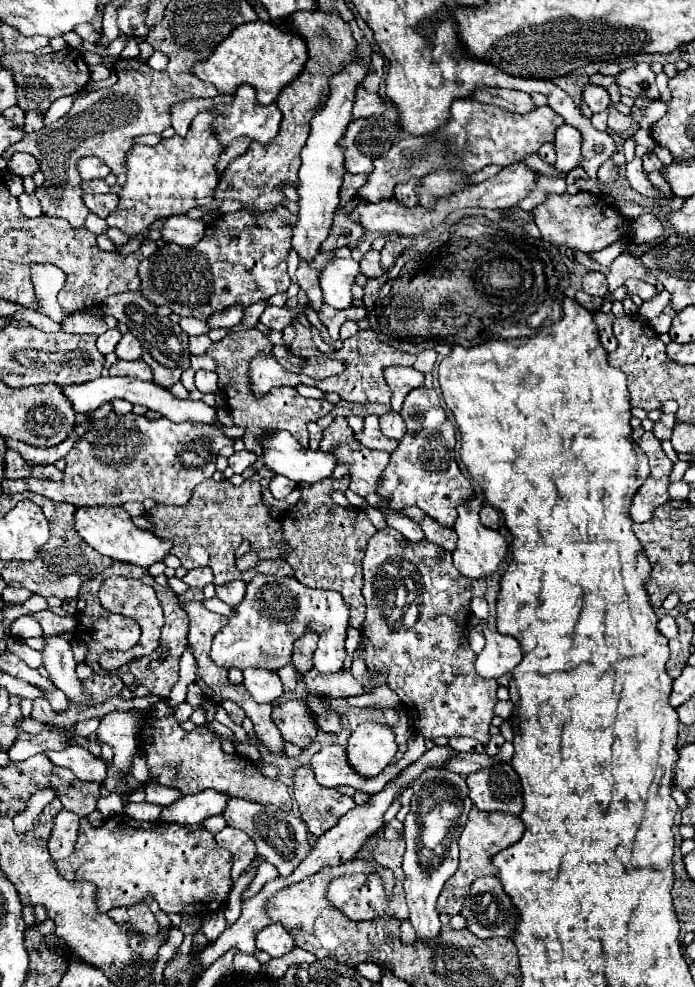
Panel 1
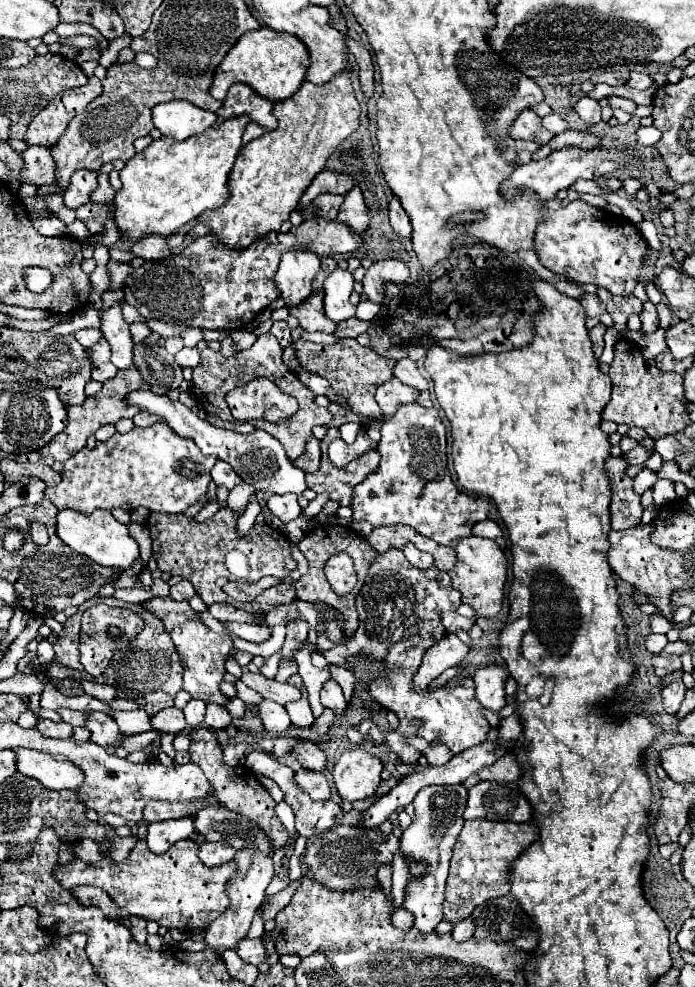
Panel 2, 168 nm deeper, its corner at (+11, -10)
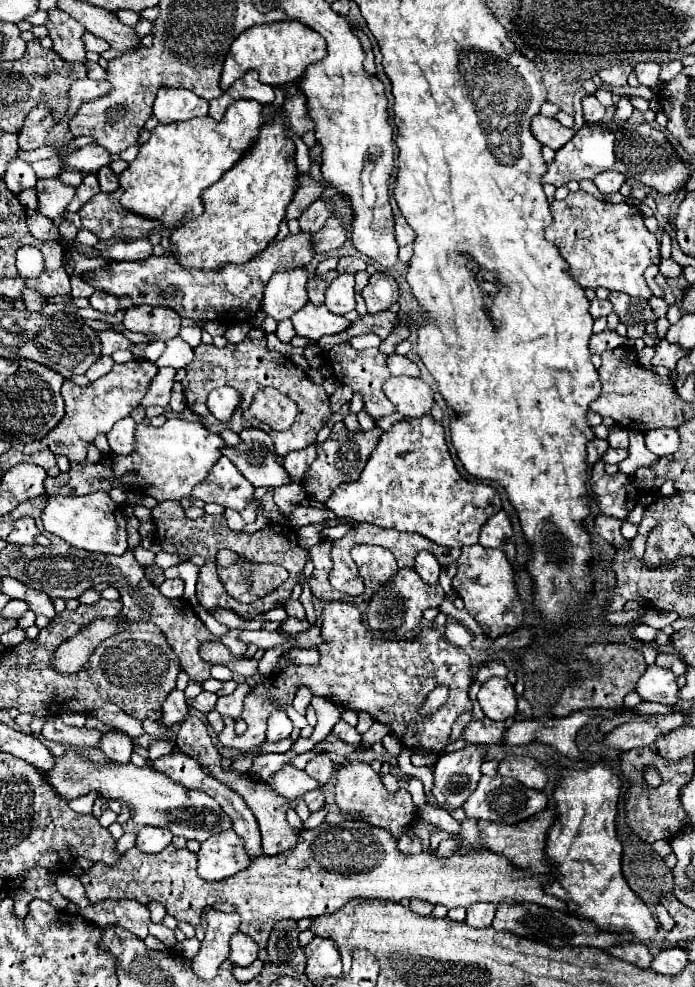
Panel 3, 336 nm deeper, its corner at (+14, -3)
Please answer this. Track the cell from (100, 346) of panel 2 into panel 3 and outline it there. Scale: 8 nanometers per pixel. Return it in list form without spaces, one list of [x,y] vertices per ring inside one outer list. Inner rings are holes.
[[[100,332],[100,340],[102,340],[102,354],[110,356],[112,352],[116,352],[118,348],[122,350],[132,350],[132,342],[120,334],[120,332]]]

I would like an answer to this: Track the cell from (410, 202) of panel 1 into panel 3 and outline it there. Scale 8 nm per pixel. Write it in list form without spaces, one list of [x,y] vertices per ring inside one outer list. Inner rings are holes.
[[[396,214],[396,240],[398,240],[398,246],[406,246],[406,244],[412,244],[416,238],[414,230],[408,226],[408,222],[404,220],[402,214]]]

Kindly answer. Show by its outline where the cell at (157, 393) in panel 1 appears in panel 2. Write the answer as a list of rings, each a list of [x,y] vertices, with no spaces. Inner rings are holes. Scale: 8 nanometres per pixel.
[[[131,391],[125,397],[127,405],[137,407],[139,411],[145,411],[149,415],[161,417],[163,423],[167,427],[171,427],[177,435],[181,437],[189,437],[195,441],[195,445],[205,453],[205,455],[215,455],[217,459],[229,463],[235,473],[245,481],[251,483],[255,489],[261,491],[269,491],[269,493],[277,493],[277,495],[285,495],[285,493],[303,493],[307,489],[305,483],[305,471],[295,467],[293,461],[287,457],[283,445],[271,437],[267,431],[253,431],[249,435],[241,435],[235,431],[227,431],[227,429],[219,429],[209,425],[207,421],[199,419],[189,407],[185,407],[179,401],[171,401],[167,395],[155,395],[151,391]]]

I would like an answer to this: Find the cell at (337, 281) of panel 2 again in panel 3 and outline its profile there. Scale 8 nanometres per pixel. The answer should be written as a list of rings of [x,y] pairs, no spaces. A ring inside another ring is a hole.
[[[340,274],[326,290],[326,308],[332,314],[344,316],[346,312],[354,310],[354,276],[352,274]]]

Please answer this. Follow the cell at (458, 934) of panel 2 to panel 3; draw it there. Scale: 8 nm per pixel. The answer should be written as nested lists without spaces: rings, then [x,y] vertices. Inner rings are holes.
[[[480,902],[480,906],[470,906],[468,908],[468,924],[472,928],[482,928],[482,926],[490,926],[496,914],[496,906],[488,904],[488,902]]]

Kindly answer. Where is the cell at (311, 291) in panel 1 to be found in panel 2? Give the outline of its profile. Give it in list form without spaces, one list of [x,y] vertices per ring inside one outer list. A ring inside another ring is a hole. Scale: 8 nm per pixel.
[[[323,291],[311,293],[311,297],[307,297],[299,305],[291,305],[289,313],[299,319],[303,331],[323,331],[323,333],[335,331],[335,323],[327,321],[323,313]]]

